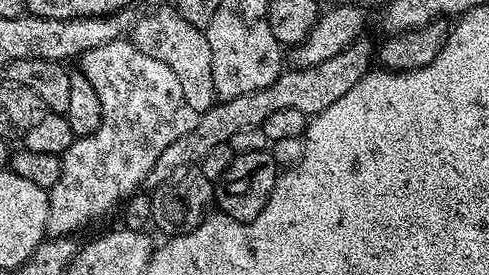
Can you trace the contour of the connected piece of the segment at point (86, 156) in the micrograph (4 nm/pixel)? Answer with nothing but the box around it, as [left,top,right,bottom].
[47,38,198,238]

